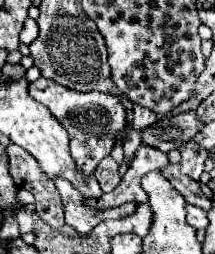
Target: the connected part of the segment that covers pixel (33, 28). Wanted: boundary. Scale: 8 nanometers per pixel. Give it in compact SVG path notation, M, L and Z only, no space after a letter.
M28 18L28 20L24 22L22 34L20 34L20 42L22 42L22 44L30 44L30 42L36 40L36 36L38 36L38 24L36 24L36 20Z

